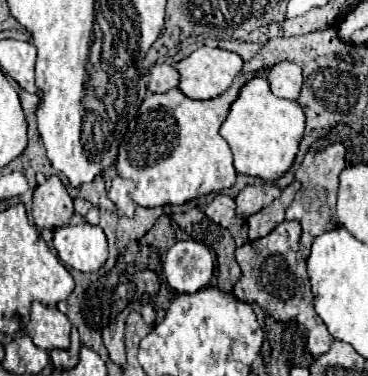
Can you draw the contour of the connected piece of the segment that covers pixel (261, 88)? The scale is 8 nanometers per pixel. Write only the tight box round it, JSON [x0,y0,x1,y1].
[221,77,305,181]

